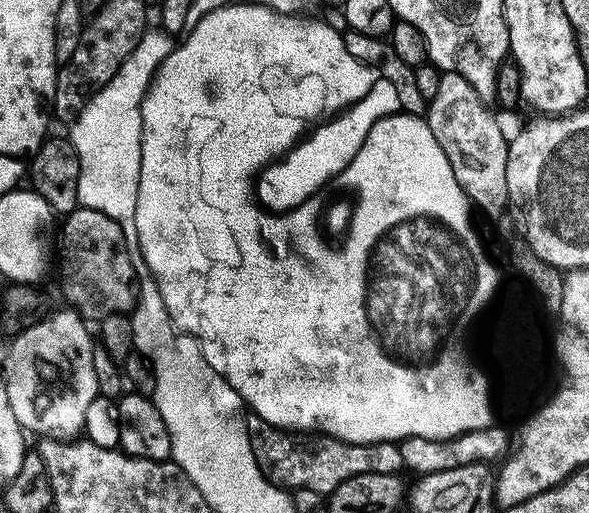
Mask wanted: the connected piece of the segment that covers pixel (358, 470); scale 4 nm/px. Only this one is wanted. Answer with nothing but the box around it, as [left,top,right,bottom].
[245,415,405,495]

